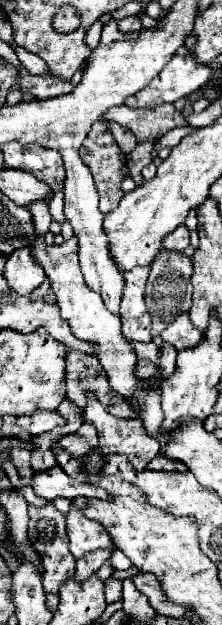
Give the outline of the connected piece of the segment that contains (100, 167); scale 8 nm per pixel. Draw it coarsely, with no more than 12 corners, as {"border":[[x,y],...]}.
{"border":[[103,120],[79,154],[95,178],[99,210],[123,198],[121,148]]}

